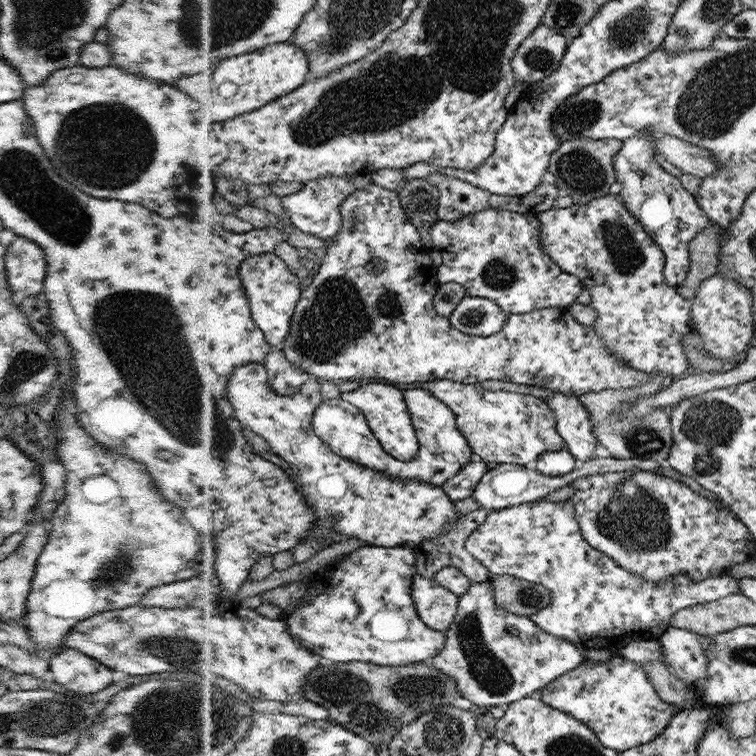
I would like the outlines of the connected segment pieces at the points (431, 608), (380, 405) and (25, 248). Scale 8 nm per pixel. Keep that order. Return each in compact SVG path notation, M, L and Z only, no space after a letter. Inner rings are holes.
M418 573L413 584L413 595L422 620L432 629L448 633L457 617L460 597L442 586L436 579Z
M374 382L362 385L358 390L345 392L342 397L357 405L366 414L374 434L392 456L403 461L411 461L419 456L421 440L413 416L410 414L405 391L397 384Z
M16 235L7 246L4 262L13 293L19 290L26 296L36 296L43 291L47 262L44 251L33 240Z

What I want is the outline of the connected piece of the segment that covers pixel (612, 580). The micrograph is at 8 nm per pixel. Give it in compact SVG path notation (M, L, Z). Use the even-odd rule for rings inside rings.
M540 499L533 503L490 512L466 539L464 548L479 560L493 575L510 575L528 582L541 584L549 590L550 604L530 620L542 633L576 644L587 651L600 649L617 652L630 643L658 640L665 634L673 616L686 607L696 607L730 594L740 592L739 582L728 574L706 578L694 582L687 574L671 576L663 582L649 582L636 572L622 568L621 565L589 544L581 532L580 522L576 519L576 508L570 499L551 502Z

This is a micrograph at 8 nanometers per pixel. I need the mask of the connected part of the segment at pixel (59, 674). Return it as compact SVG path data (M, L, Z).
M61 647L50 659L54 682L76 695L96 694L113 684L112 669L78 650Z

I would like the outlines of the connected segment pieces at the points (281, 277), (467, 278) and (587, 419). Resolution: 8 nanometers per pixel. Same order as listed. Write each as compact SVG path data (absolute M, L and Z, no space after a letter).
M274 252L256 254L243 260L240 266L240 278L244 280L249 293L256 324L262 328L265 337L274 345L274 348L281 347L289 337L294 313L304 297L303 280L288 268L288 264L282 260L281 256L277 256Z
M488 208L478 213L468 214L456 222L442 220L433 228L433 241L435 244L433 251L438 252L442 256L443 264L439 267L438 272L441 283L456 283L462 285L465 288L466 295L493 300L508 315L529 313L541 308L569 308L569 306L577 303L579 295L584 290L584 285L578 277L562 271L558 265L554 264L553 260L550 260L549 256L546 256L544 248L541 247L541 242L539 242L539 222L536 214L528 216L528 214L516 214L516 212L509 212L508 210L493 210L492 208Z
M552 391L551 396L546 398L546 402L549 404L549 408L553 410L554 416L557 417L557 431L565 439L567 451L573 453L576 460L588 461L592 458L598 440L592 431L591 417L586 413L586 409L581 405L577 396Z

